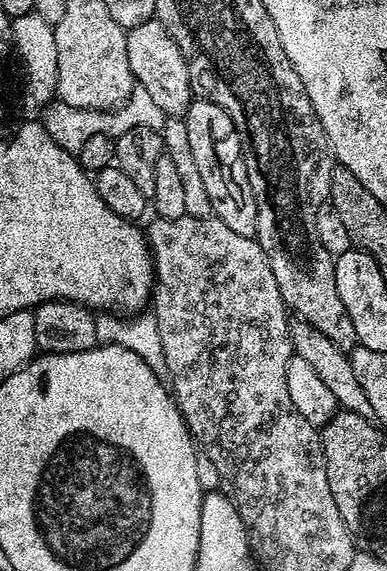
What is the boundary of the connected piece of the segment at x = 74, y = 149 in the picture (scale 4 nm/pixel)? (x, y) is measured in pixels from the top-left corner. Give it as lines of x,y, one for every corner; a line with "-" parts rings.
139,88
133,89
132,95
124,101
123,106
117,106
115,110
74,108
65,102
53,100
43,107
42,114
44,114
42,124
46,128
46,132
50,132
50,140
54,140
54,144
58,144
66,152
74,155
79,155
82,144
86,144
86,140
90,140
90,136
108,134
115,140
122,132
130,132
130,128
139,126
163,131
166,117
162,108
158,108
158,104
154,104
153,98

